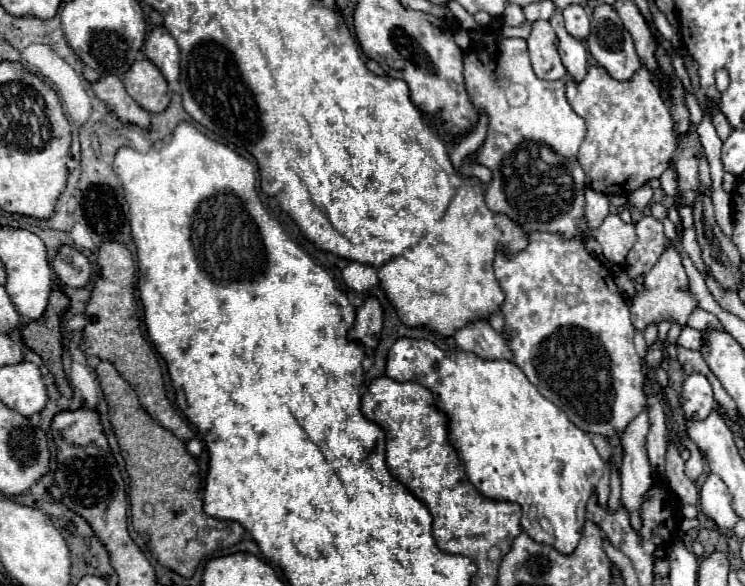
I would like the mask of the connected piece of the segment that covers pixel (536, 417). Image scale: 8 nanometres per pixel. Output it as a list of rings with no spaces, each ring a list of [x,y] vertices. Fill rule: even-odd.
[[[400,338],[388,352],[386,376],[398,382],[418,382],[434,392],[440,410],[450,418],[450,440],[466,466],[470,482],[482,496],[518,502],[522,506],[522,528],[536,542],[554,546],[564,556],[576,550],[590,496],[596,494],[598,506],[608,506],[610,468],[596,452],[590,436],[576,428],[558,406],[546,400],[514,362],[480,360],[468,352],[442,352],[430,340]]]

